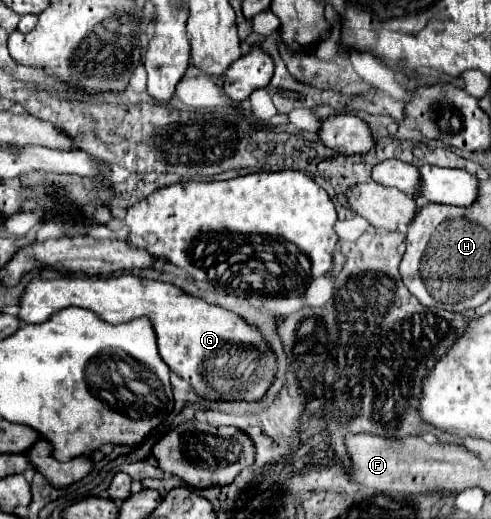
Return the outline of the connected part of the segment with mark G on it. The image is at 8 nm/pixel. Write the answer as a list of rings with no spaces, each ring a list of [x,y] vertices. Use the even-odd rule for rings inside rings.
[[[134,275],[120,277],[34,277],[22,297],[18,319],[22,323],[42,323],[54,311],[64,307],[82,307],[94,311],[106,323],[118,325],[138,317],[148,317],[156,333],[158,351],[164,363],[188,381],[200,397],[206,399],[260,399],[266,395],[274,373],[276,357],[266,345],[264,337],[244,323],[232,311],[208,305],[200,299],[184,295],[170,283],[142,279]],[[262,371],[262,373],[260,373]]]

